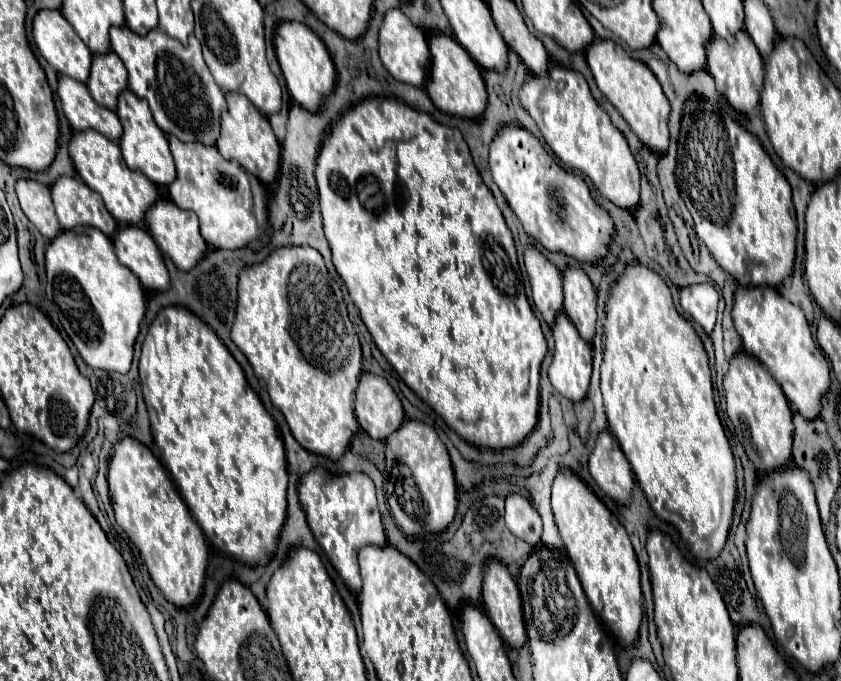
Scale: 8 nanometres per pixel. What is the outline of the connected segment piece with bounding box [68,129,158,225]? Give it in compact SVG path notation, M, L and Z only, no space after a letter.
M86 129L72 135L68 149L78 177L88 187L92 187L92 191L102 195L106 209L114 219L118 219L118 223L144 223L144 211L148 211L148 207L152 207L152 203L156 203L158 199L156 185L148 181L146 175L140 175L140 171L128 171L128 167L124 167L124 159L120 159L120 147L116 141L106 139L94 129Z

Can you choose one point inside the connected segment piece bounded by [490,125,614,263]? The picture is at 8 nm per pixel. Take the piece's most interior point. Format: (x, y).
(555, 207)

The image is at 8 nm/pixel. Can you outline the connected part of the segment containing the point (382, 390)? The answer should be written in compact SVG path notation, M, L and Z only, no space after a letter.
M362 373L356 387L354 411L360 427L378 441L394 433L404 419L402 403L384 377Z

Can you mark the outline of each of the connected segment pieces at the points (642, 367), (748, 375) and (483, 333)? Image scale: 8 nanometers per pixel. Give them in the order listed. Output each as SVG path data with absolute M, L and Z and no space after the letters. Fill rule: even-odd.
M640 263L626 265L614 287L610 287L604 319L600 389L604 395L610 433L618 439L624 455L628 457L638 485L644 489L654 513L680 531L688 549L698 559L718 557L726 545L734 513L736 463L724 427L718 419L708 355L694 327L676 311L672 293L664 279Z
M740 351L730 359L730 369L724 377L726 413L734 423L734 431L742 441L748 459L758 471L774 471L788 465L792 457L792 409L780 385L772 379L768 369L750 353Z
M368 97L358 105L350 107L340 115L336 125L324 137L318 165L316 165L316 181L320 193L320 211L324 219L324 233L332 249L332 261L338 269L342 281L348 287L348 293L354 305L360 311L364 325L368 327L376 347L382 351L386 361L394 367L394 371L402 377L402 381L422 399L426 401L446 423L452 427L464 441L476 447L490 447L490 449L508 449L516 447L526 439L526 435L538 423L538 405L540 405L540 365L544 355L548 353L546 339L542 335L542 327L534 317L530 303L524 293L524 285L520 281L516 251L512 243L512 233L504 223L502 211L496 205L492 191L484 185L468 143L462 139L458 129L444 127L444 139L428 139L428 131L432 129L432 117L424 111L418 111L396 97ZM338 171L346 177L350 185L350 197L340 197L330 187L330 175Z

